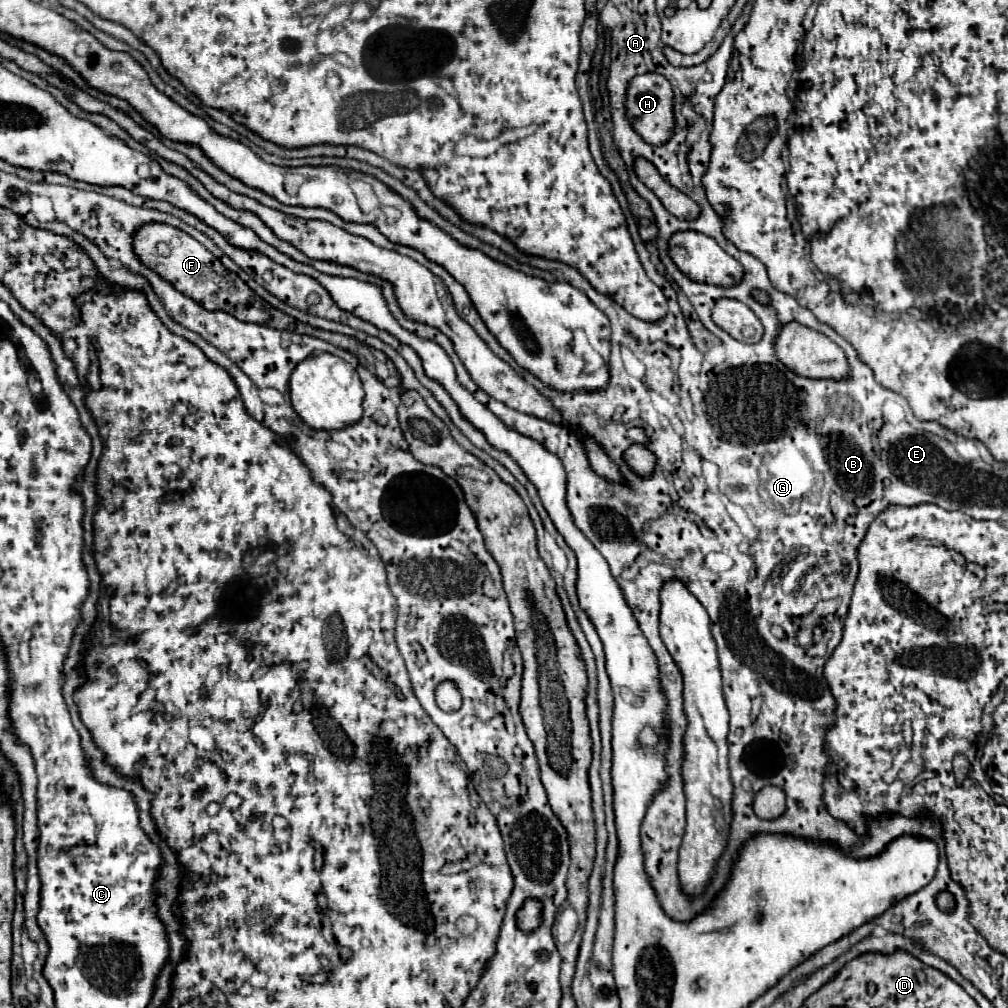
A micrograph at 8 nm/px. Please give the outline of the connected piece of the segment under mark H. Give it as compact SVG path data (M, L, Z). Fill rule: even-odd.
M643 73L629 81L625 109L635 133L649 145L661 145L673 135L673 91L669 81L659 73Z

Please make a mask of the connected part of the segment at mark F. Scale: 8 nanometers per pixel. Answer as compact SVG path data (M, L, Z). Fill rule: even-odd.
M149 223L149 225L141 227L135 235L135 253L145 265L149 265L165 281L169 281L177 291L185 293L187 297L197 301L201 307L205 307L209 311L219 309L219 311L231 313L233 317L237 317L241 321L265 323L265 313L263 313L261 305L257 305L259 299L247 287L247 283L237 273L225 269L223 263L211 251L207 251L199 241L195 241L185 231L165 225L165 223ZM159 243L165 243L171 249L169 255L161 255L157 251Z

